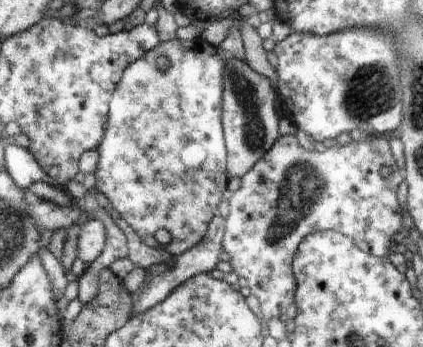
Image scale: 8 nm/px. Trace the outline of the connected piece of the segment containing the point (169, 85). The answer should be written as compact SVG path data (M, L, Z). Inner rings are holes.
M181 40L160 42L124 69L122 77L109 99L109 112L104 137L97 147L98 169L95 187L110 201L110 205L150 247L163 249L178 257L198 245L214 214L223 210L222 195L227 189L227 153L222 125L222 96L227 54L219 46L206 41ZM165 57L169 67L160 71L156 59ZM166 229L171 241L161 244L155 233Z

